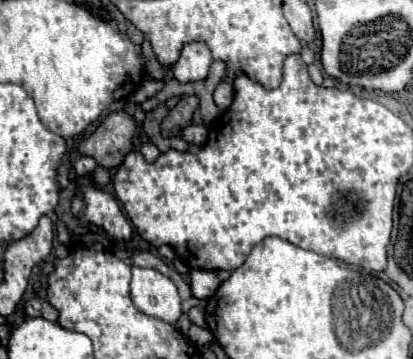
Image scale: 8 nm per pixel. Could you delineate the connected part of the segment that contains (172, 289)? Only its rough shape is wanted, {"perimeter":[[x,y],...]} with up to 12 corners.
{"perimeter":[[132,265],[132,301],[174,325],[176,285],[156,269]]}

